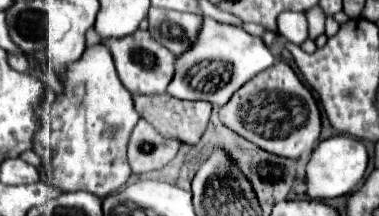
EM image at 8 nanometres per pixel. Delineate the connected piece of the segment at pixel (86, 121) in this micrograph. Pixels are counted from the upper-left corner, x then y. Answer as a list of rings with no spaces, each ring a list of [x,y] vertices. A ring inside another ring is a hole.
[[[104,44],[86,46],[84,54],[76,62],[70,62],[66,70],[62,96],[56,96],[48,108],[40,108],[39,115],[35,110],[40,128],[34,138],[34,152],[42,158],[50,186],[60,192],[86,190],[98,198],[106,198],[130,178],[126,146],[132,126],[136,126],[140,116]]]

